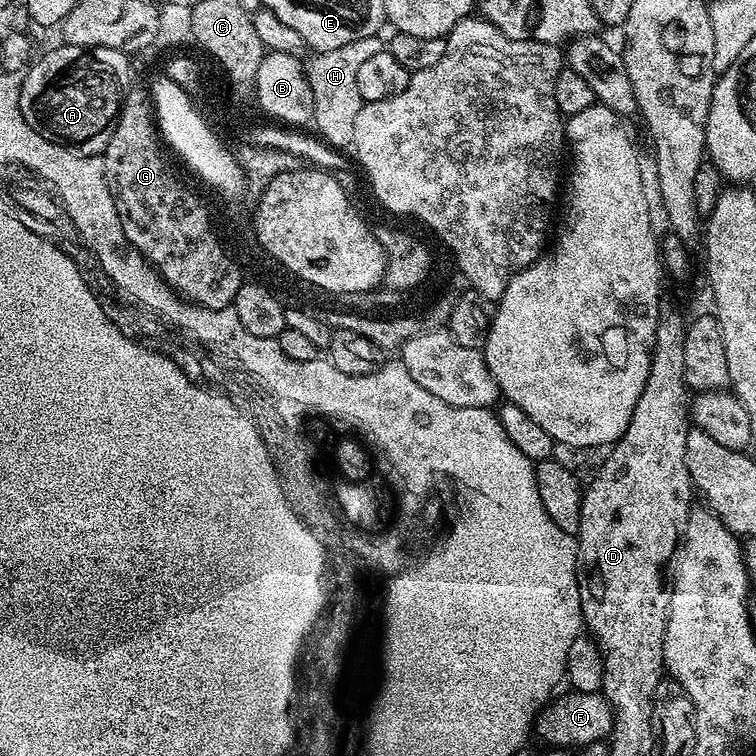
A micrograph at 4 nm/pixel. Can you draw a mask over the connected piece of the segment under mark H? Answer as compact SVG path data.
M379 35L358 38L358 42L346 42L338 50L316 52L313 60L306 64L310 90L313 92L312 120L321 137L337 150L351 149L354 145L354 122L358 122L361 106L358 94L358 70L366 58L385 51L386 44Z

